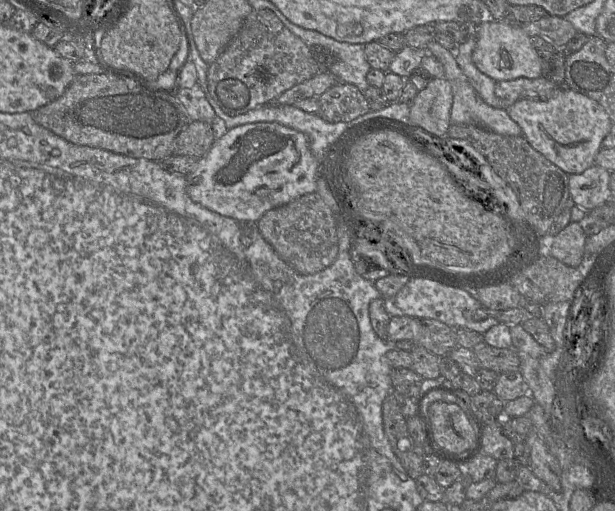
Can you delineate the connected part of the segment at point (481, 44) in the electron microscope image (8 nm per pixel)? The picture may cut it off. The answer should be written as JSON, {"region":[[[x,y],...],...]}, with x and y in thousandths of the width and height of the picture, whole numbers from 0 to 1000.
{"region":[[[789,35],[769,55],[774,90],[767,106],[772,129],[803,159],[828,159],[841,153],[872,155],[881,147],[881,115],[865,88],[863,72],[847,49],[829,41]]]}

